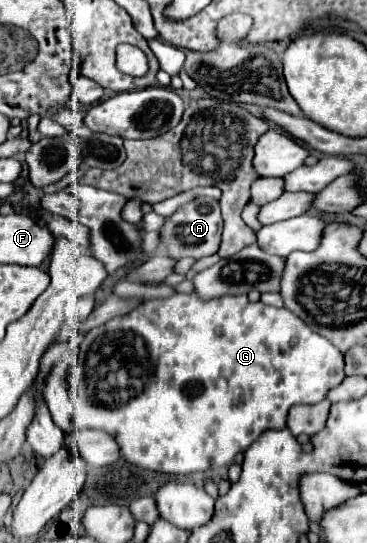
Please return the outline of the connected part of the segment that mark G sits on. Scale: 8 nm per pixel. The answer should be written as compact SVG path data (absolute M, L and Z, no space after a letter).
M174 293L168 299L150 299L144 301L140 307L134 311L116 317L96 329L90 329L86 333L86 339L82 341L80 347L80 357L78 363L66 371L64 363L58 361L52 365L48 383L44 387L44 399L46 405L52 413L52 419L62 431L68 431L68 423L74 423L76 429L102 429L106 433L112 433L114 439L120 443L122 457L130 463L136 463L138 467L150 469L150 471L160 471L160 473L172 473L172 475L188 475L196 471L208 471L208 469L218 469L224 465L232 465L234 457L238 453L244 453L264 431L268 429L284 429L286 427L286 417L292 405L312 405L318 403L326 397L326 393L332 387L338 387L342 383L344 375L344 355L328 343L322 335L314 333L300 317L292 315L288 309L278 309L270 305L250 303L246 295L224 295L218 299L202 301L196 293Z

